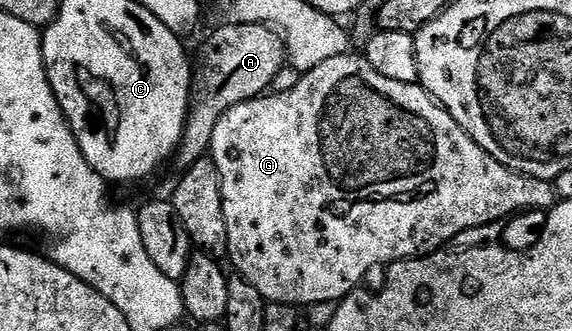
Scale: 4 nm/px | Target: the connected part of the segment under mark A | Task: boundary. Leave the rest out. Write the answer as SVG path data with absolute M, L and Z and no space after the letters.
M225 24L202 46L198 54L198 62L193 63L192 77L190 80L190 107L186 113L186 127L182 129L182 141L176 151L176 159L182 168L189 168L196 162L201 162L207 157L212 136L216 132L216 124L225 114L243 104L250 104L257 94L265 95L274 77L278 74L282 62L284 66L284 43L275 31L266 26L240 26Z

